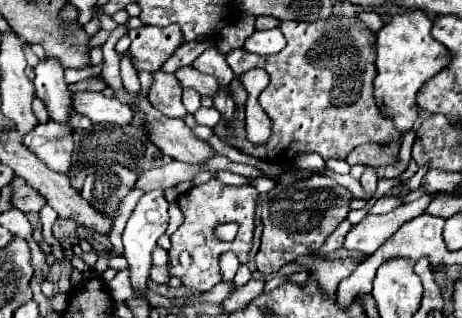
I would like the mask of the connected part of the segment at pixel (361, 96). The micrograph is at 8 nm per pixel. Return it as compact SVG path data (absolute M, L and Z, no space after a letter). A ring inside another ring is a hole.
M330 17L326 21L316 21L316 23L282 21L280 29L286 37L286 47L276 55L258 57L258 55L246 53L244 49L234 49L234 51L226 53L226 63L234 71L234 81L230 83L230 93L236 103L236 113L234 113L234 121L230 125L220 121L220 125L214 127L214 133L218 139L240 149L246 155L252 155L256 159L276 163L276 165L286 165L286 167L294 165L294 159L304 153L318 153L322 159L346 159L346 155L358 145L364 145L364 143L388 145L388 143L400 139L402 133L398 133L394 129L394 123L388 117L384 117L374 103L372 81L374 81L374 73L376 73L376 69L374 69L376 35L362 21L358 21L356 17ZM254 67L262 67L270 75L270 85L258 97L262 109L272 119L272 135L264 145L252 145L246 139L246 131L244 131L246 89L238 77L240 77L240 73L254 69Z

